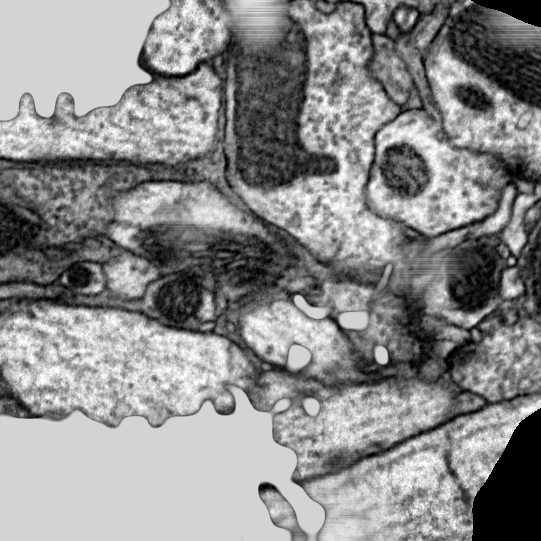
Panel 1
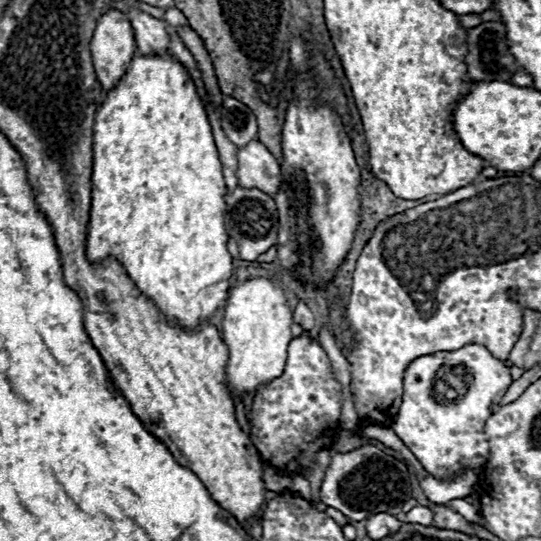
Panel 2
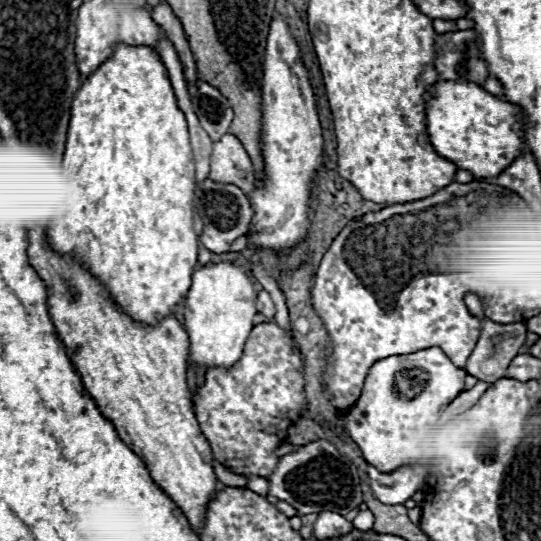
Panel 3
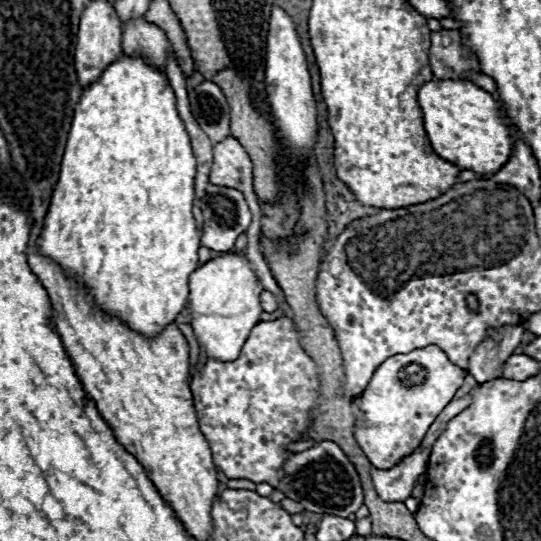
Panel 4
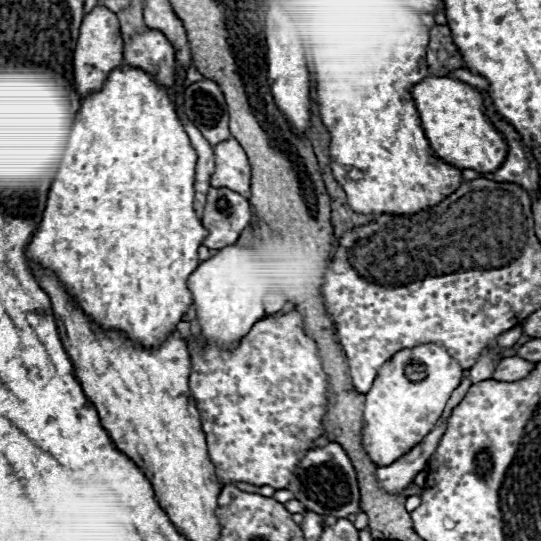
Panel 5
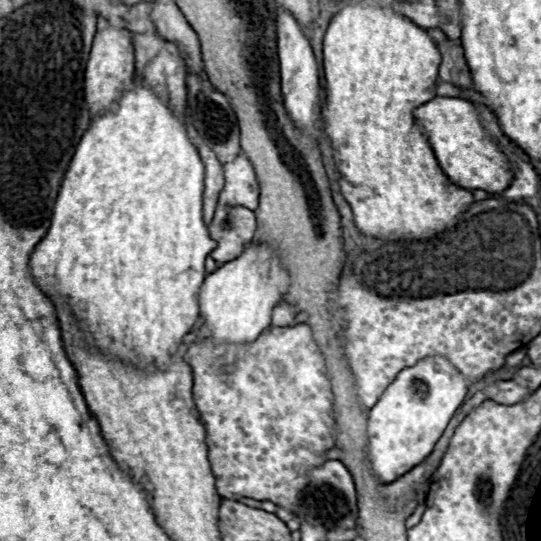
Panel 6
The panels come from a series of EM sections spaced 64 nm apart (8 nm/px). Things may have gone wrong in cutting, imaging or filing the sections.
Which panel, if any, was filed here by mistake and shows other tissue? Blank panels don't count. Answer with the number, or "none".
none

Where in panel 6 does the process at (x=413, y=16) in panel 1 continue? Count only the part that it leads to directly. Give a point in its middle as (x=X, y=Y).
(x=533, y=377)

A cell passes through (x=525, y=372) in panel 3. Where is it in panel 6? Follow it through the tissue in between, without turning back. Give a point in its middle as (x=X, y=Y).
(x=503, y=392)

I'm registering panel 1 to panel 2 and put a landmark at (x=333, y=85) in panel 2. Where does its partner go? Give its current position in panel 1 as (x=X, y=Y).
(x=83, y=177)

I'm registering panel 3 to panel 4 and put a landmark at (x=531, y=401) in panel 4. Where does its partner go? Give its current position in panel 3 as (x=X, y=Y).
(x=531, y=401)

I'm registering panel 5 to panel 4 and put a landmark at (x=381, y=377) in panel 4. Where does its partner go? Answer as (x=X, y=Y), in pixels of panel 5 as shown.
(x=381, y=377)

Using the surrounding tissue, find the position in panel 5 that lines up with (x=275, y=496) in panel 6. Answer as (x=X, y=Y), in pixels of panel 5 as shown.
(x=275, y=481)

